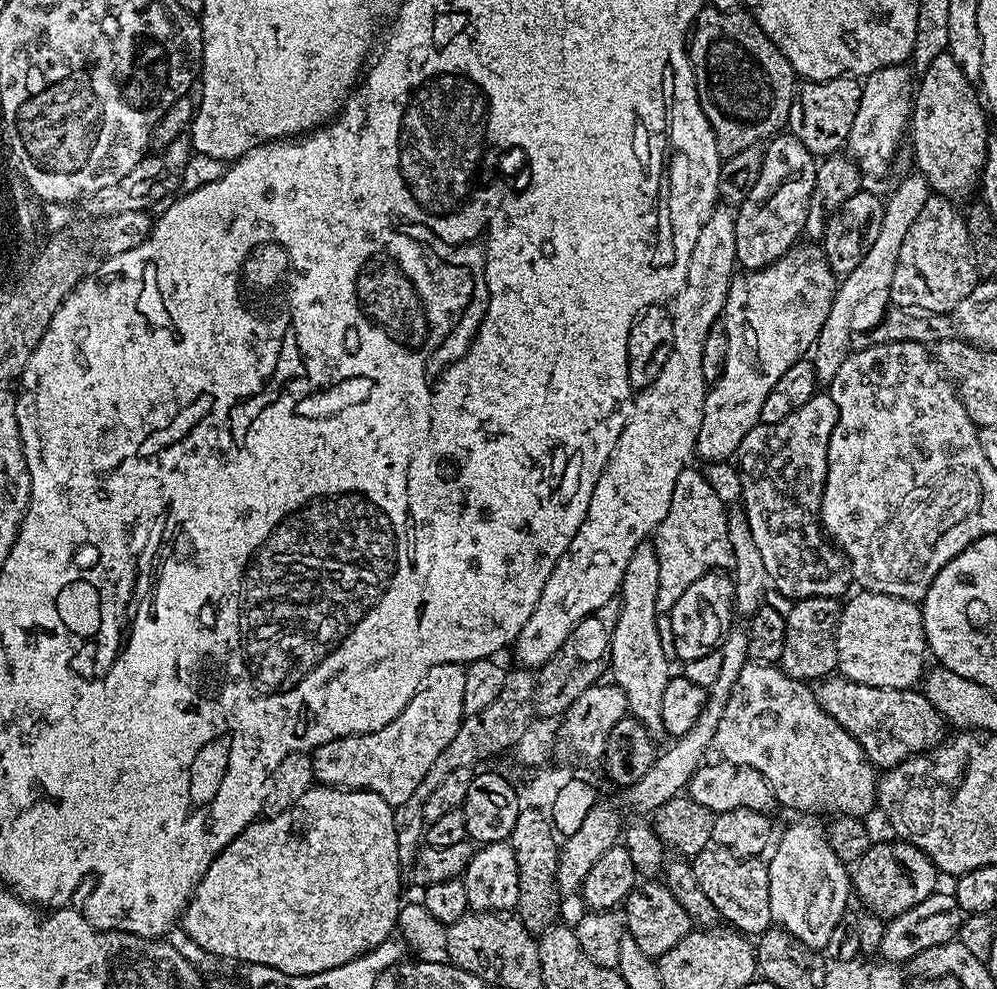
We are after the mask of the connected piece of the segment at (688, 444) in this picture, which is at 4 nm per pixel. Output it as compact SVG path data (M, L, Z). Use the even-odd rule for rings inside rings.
M718 206L710 218L706 218L694 242L694 251L690 253L686 270L686 282L670 304L674 326L674 346L670 350L670 358L666 358L666 366L662 366L655 382L635 397L630 418L618 438L608 465L594 486L586 518L562 558L558 558L550 578L546 578L538 606L534 606L534 614L530 614L526 626L522 626L516 638L514 651L525 669L539 669L559 650L562 642L566 642L570 630L574 630L582 618L593 615L599 608L617 599L626 562L630 562L634 550L645 543L666 518L670 510L670 498L674 498L674 482L678 482L678 474L682 474L684 467L691 461L688 459L693 459L698 430L702 426L704 396L710 387L702 374L702 346L706 342L706 334L710 334L712 327L721 319L728 287L732 285L737 268L736 213L731 207Z

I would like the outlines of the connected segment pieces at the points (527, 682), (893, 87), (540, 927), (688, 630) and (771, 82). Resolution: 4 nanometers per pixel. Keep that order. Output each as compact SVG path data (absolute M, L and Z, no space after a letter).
M528 670L519 671L508 672L506 682L498 690L498 698L494 698L494 702L490 702L490 706L486 706L486 710L470 712L465 715L464 721L458 726L458 734L454 734L450 746L446 746L446 750L442 750L442 754L438 754L438 758L431 764L430 770L426 770L426 778L422 778L422 782L418 782L418 790L414 790L414 794L410 794L410 798L406 798L406 802L395 805L394 826L398 834L398 858L401 865L411 865L421 847L426 827L422 806L426 806L426 798L430 798L430 794L434 794L438 782L442 782L442 778L446 778L446 774L451 774L453 770L472 768L479 760L486 760L498 752L506 751L507 753L512 750L530 726L534 719L532 695L536 692L536 676Z
M891 64L863 77L858 114L854 114L854 126L850 126L846 148L865 177L887 174L900 148L900 139L903 136L905 139L909 131L914 95L914 76L912 80L911 75L913 73L904 64Z
M521 807L518 822L514 822L514 830L510 837L514 850L514 858L518 862L518 902L515 913L529 933L539 936L556 923L558 900L560 893L556 885L556 871L560 862L561 845L558 833L552 827L547 811L539 812L536 808Z
M717 570L714 572L707 572L707 574L705 576L703 576L702 578L698 578L698 582L694 582L690 586L686 586L686 590L682 594L682 598L678 598L678 602L674 602L674 606L672 607L672 610L670 613L670 626L673 627L672 643L670 645L670 648L671 648L671 651L674 653L674 656L675 656L674 651L676 651L676 656L678 658L677 661L683 662L686 660L693 660L694 658L702 658L702 654L710 654L711 652L717 651L717 649L719 649L721 647L721 644L723 643L723 641L727 638L729 632L733 631L734 624L732 624L732 618L734 619L734 609L735 609L735 586L733 584L733 577L731 575L729 575L729 573L727 571Z
M705 6L696 15L695 25L690 33L690 59L692 73L696 75L696 89L702 110L714 130L718 154L727 158L746 150L746 146L764 144L787 125L792 98L798 91L798 77L790 62L774 46L770 38L758 26L758 22L747 11L723 12Z

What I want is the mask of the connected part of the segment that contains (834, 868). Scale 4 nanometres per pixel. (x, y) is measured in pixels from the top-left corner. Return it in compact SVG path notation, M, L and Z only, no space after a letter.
M816 818L796 819L800 820L794 821L793 824L781 834L780 841L778 841L778 836L778 839L774 844L774 850L776 848L776 853L774 853L770 858L768 856L766 860L768 866L768 877L770 878L770 914L772 915L773 921L775 921L780 928L787 931L788 934L798 942L806 945L808 948L823 950L824 947L826 947L826 945L830 942L830 934L833 933L834 926L838 926L838 922L845 919L847 912L844 911L846 911L848 908L848 896L850 900L850 872L844 861L837 858L835 852L832 851L832 845L829 841L826 828L823 823L820 825L819 822L816 821Z

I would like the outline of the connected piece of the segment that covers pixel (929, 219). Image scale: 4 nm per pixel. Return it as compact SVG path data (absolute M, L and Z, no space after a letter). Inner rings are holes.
M932 194L906 233L890 284L891 303L898 308L951 313L976 289L978 273L972 261L965 217L951 199Z

